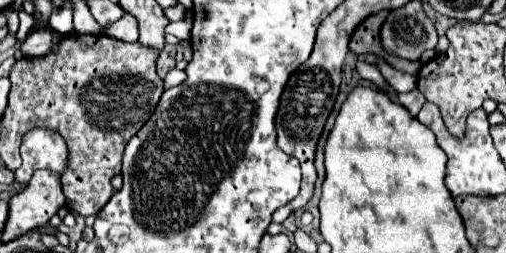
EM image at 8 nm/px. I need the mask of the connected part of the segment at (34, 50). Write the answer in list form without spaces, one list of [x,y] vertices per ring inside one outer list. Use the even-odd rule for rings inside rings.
[[[42,29],[28,33],[20,49],[24,57],[44,57],[48,53],[48,45],[50,45],[50,29]]]

